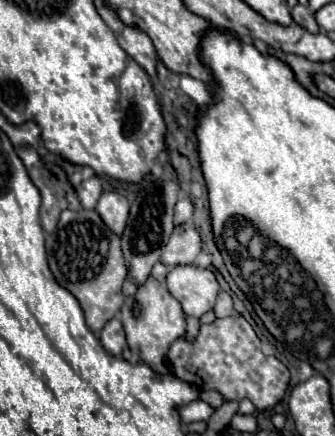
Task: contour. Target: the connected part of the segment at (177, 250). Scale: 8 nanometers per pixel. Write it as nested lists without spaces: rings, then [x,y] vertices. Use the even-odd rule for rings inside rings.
[[[192,223],[178,225],[170,237],[170,241],[164,247],[162,263],[166,267],[176,265],[190,265],[194,257],[200,253],[200,235]]]

